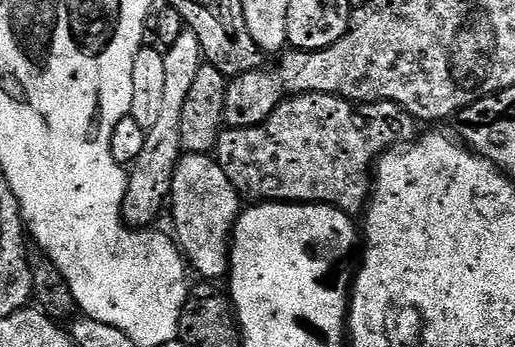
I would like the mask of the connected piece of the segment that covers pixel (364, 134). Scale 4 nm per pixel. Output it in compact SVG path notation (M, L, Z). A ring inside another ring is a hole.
M307 92L305 96L289 96L281 102L265 124L221 131L214 157L245 201L329 204L349 214L360 214L365 211L374 187L373 168L378 158L393 151L399 136L404 142L415 141L416 128L416 119L394 102L379 100L376 104L361 106L334 94Z

